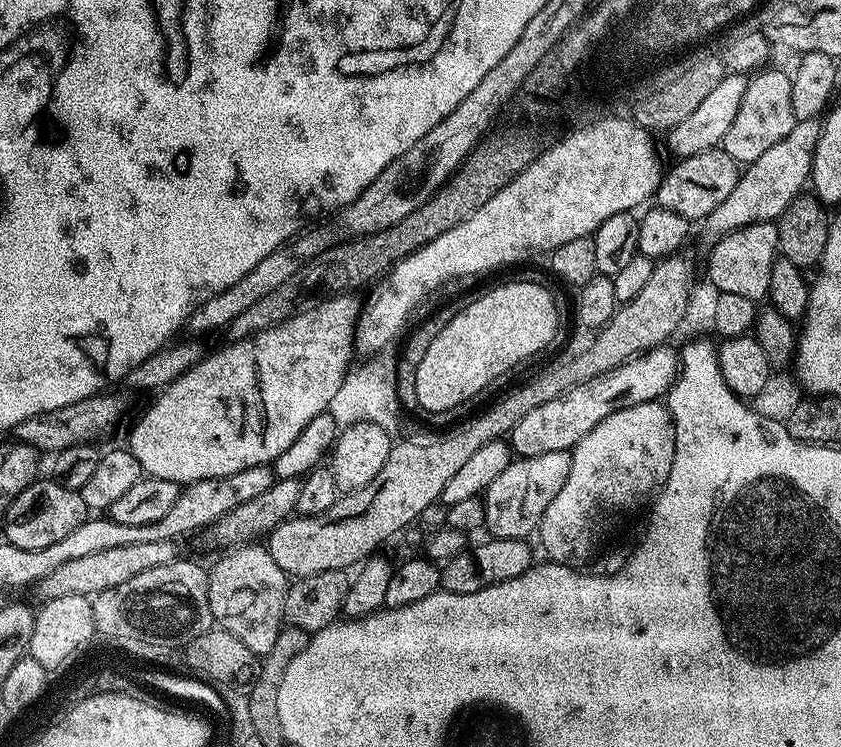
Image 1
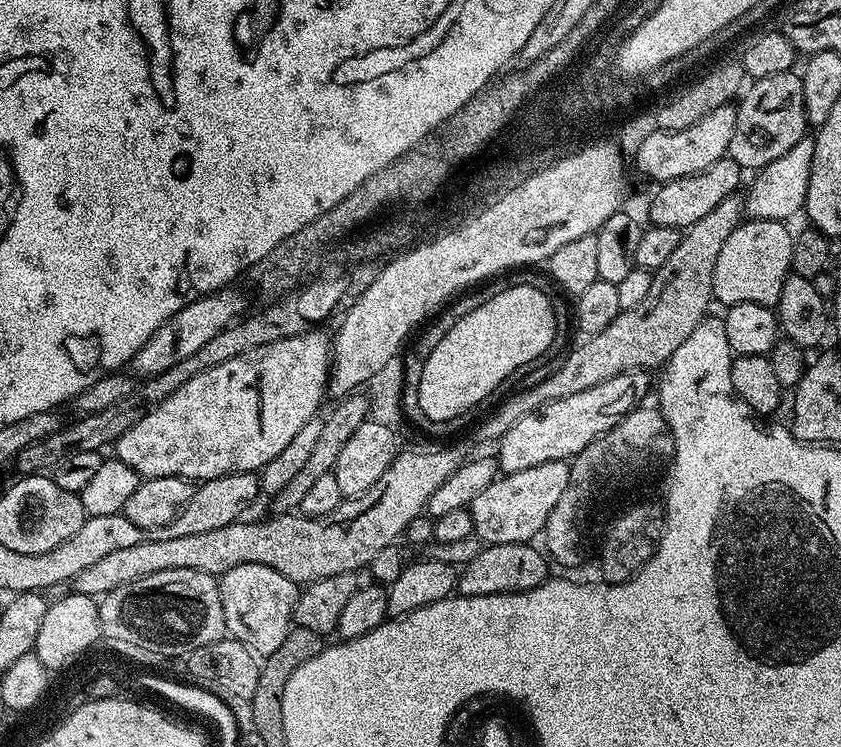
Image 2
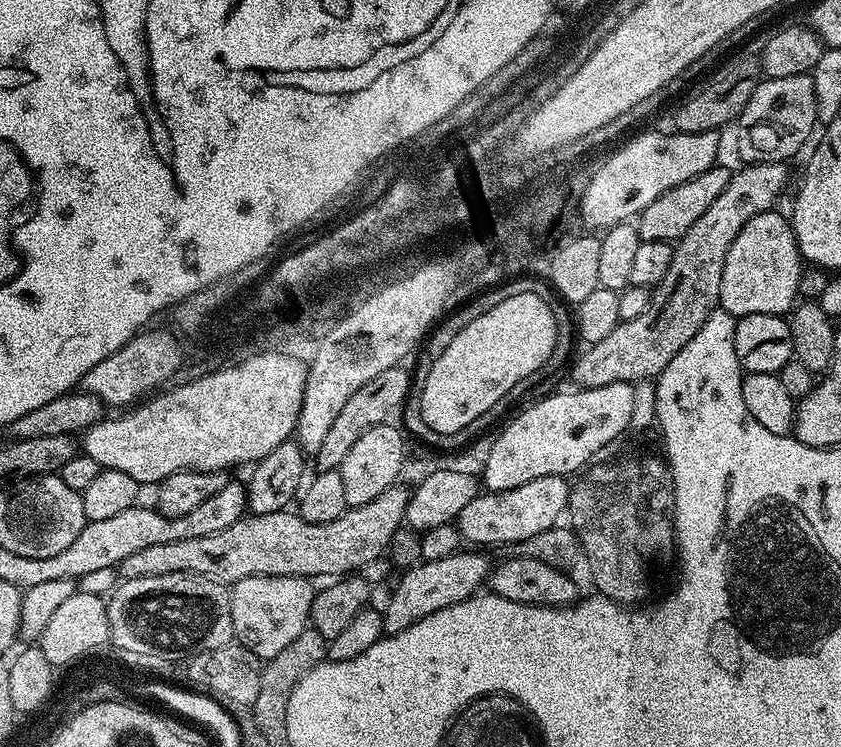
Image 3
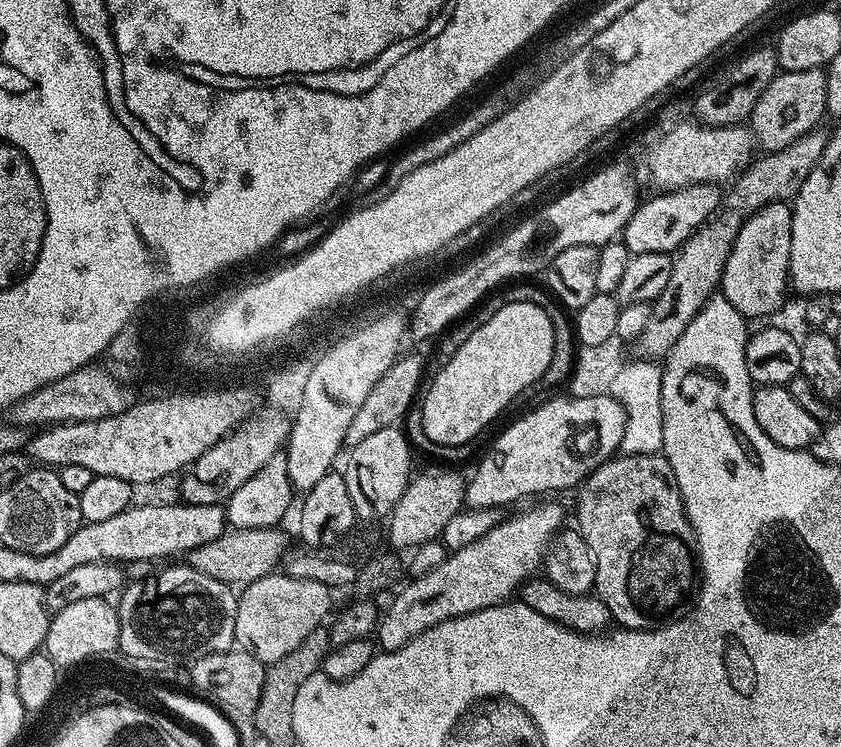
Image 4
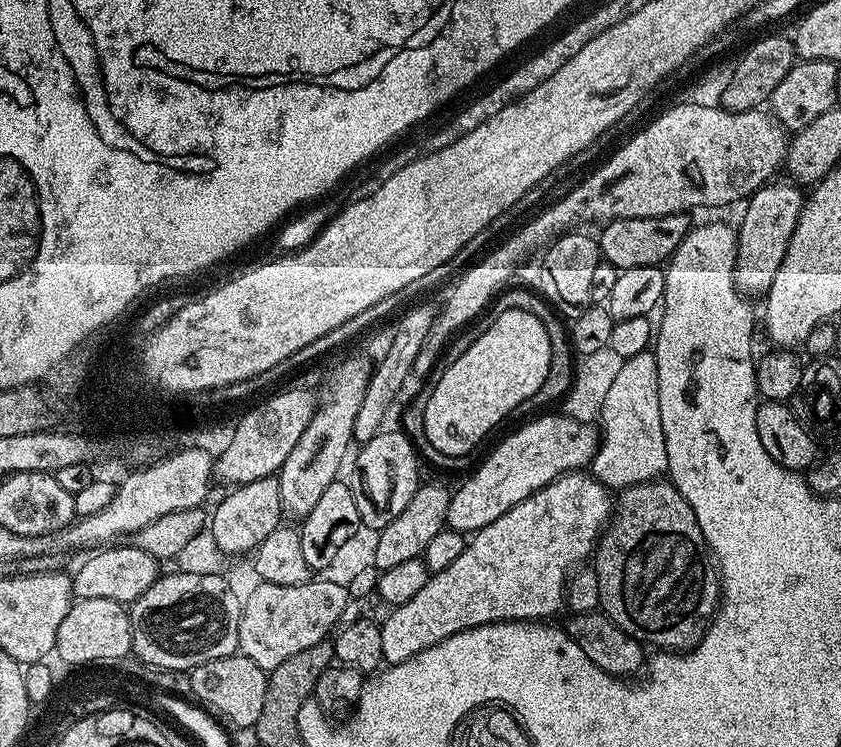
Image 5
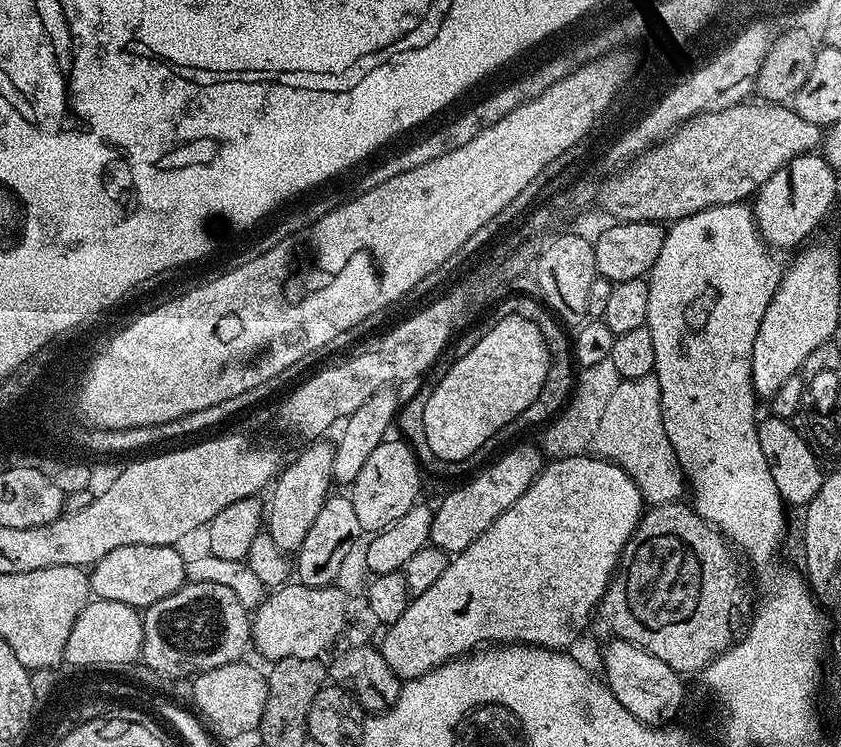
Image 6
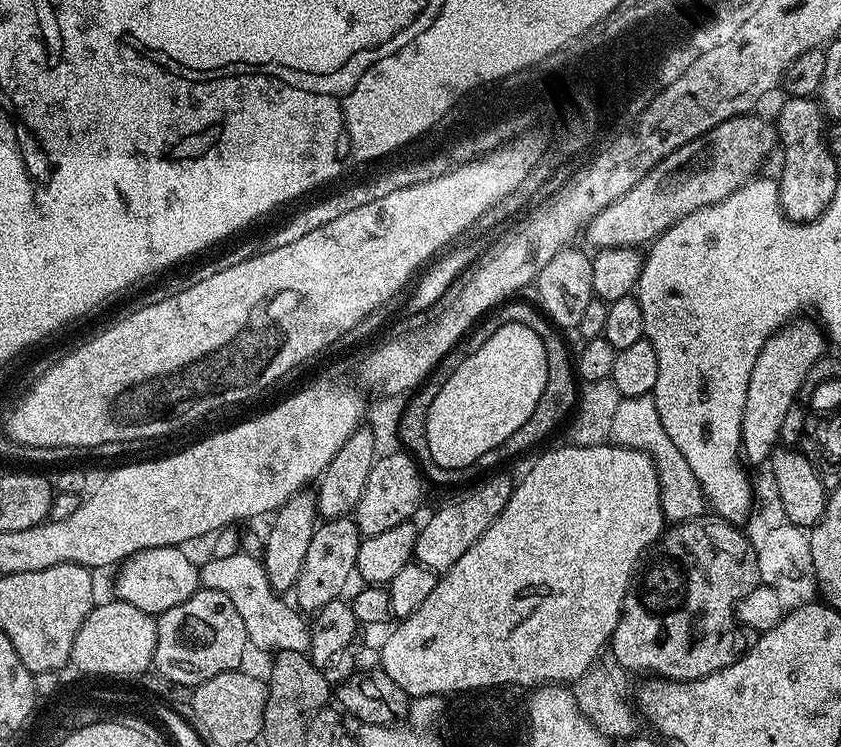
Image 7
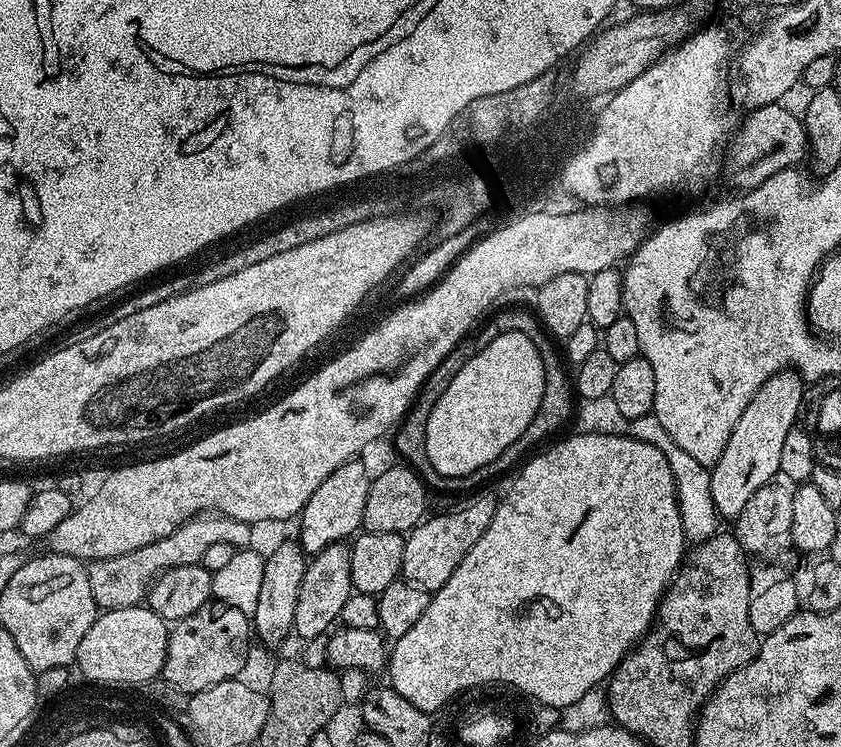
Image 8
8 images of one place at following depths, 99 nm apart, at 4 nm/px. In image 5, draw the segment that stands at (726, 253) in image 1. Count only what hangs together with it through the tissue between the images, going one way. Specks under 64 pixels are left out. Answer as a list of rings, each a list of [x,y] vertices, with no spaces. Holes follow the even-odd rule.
[[[769,182],[748,197],[743,205],[744,217],[736,228],[736,287],[749,298],[763,297],[770,290],[774,282],[774,274],[778,274],[778,266],[782,266],[782,258],[786,258],[786,250],[790,246],[794,226],[798,226],[798,218],[804,209],[805,193],[800,193],[803,191],[795,183],[776,183]]]

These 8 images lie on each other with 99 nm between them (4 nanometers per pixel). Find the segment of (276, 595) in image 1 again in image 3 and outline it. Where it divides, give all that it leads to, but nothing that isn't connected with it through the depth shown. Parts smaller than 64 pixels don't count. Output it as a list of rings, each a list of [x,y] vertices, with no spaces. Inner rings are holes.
[[[251,576],[242,578],[230,588],[230,618],[232,619],[232,635],[235,643],[255,654],[261,662],[273,660],[304,628],[309,627],[312,619],[312,603],[317,589],[312,588],[313,581],[302,576]]]

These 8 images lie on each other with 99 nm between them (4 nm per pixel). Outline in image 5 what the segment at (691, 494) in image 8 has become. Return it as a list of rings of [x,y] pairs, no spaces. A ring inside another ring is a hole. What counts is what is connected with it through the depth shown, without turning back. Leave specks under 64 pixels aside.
[[[653,351],[643,352],[625,360],[613,381],[598,417],[601,441],[599,450],[592,459],[590,474],[604,487],[622,490],[632,484],[642,484],[648,480],[663,477],[668,470],[665,434],[662,432],[662,416],[659,409],[658,368]]]

